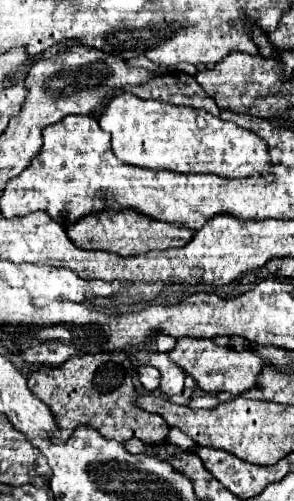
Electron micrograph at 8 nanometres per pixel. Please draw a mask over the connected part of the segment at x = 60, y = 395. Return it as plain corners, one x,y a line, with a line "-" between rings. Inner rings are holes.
101,352
93,356
73,356
61,366
41,366
41,370
33,372
27,380
27,386
29,390
33,390
35,396
39,396
41,402
51,408
57,420
57,432
53,434
53,442
69,438
73,434
73,428
77,426
97,428
101,436
117,442
125,442
133,436
143,440
145,444
163,442
169,434
169,426
165,424
165,420
161,420
161,416
139,410
133,404
139,392
133,386
131,370
131,360
125,352

